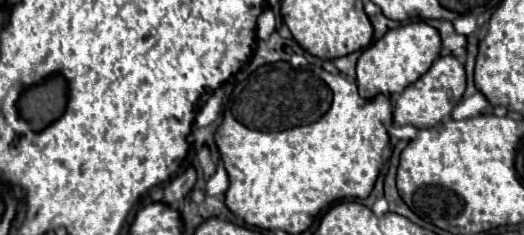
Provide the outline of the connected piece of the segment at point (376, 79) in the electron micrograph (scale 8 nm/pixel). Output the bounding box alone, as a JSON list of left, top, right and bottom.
[356,20,440,98]

